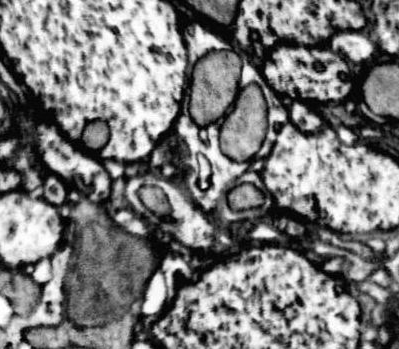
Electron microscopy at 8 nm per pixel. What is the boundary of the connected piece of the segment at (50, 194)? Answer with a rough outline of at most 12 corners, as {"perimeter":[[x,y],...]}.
{"perimeter":[[58,175],[44,179],[44,199],[52,205],[66,203],[66,183]]}

